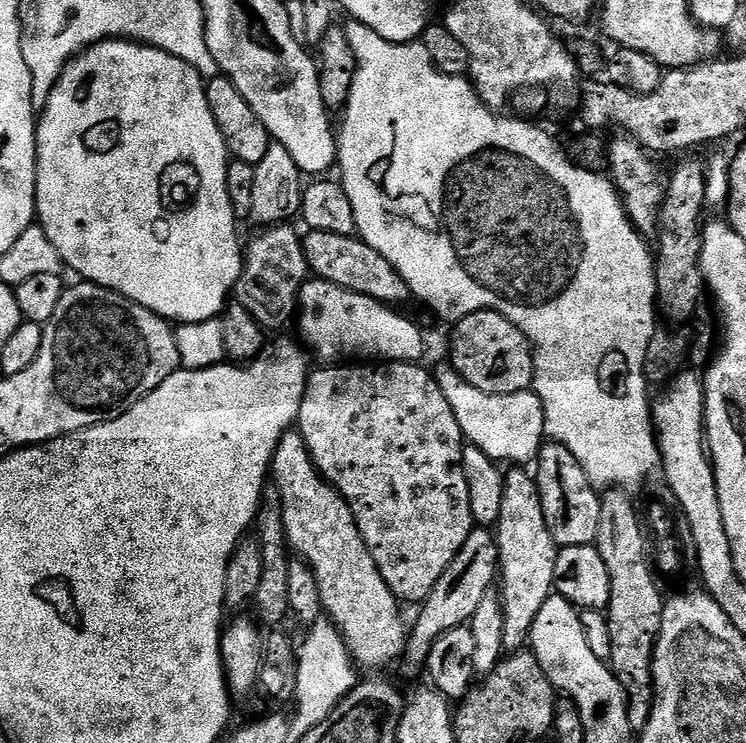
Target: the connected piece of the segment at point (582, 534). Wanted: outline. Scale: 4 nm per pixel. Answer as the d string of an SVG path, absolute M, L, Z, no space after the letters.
M548 442L540 449L534 461L534 468L536 489L540 492L542 502L542 514L556 545L569 548L596 544L600 535L601 497L590 482L586 470L582 470L578 458L574 458L574 454L566 450L566 446Z

